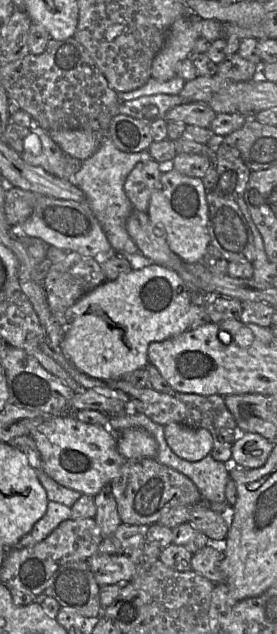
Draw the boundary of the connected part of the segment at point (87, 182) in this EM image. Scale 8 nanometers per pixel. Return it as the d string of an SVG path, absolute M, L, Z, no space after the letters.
M106 137L96 152L82 162L79 171L69 178L69 181L84 192L86 203L99 221L113 252L125 257L134 270L142 269L154 262L142 255L127 232L126 221L133 212L134 206L125 193L124 184L136 164L149 160L152 160L152 157L147 150L137 153L123 152L109 137Z

